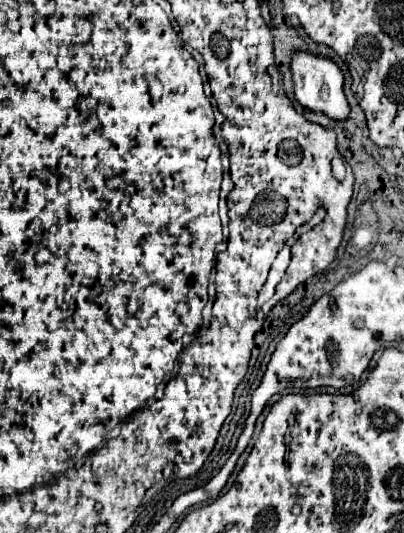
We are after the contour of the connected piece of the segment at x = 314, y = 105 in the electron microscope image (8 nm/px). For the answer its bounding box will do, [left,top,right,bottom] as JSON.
[290,53,350,121]

